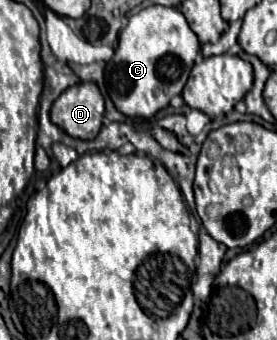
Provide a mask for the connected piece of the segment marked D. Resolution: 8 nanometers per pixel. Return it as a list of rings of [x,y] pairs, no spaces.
[[[79,83],[65,89],[51,107],[51,121],[67,135],[95,139],[103,121],[103,97],[95,83]]]

